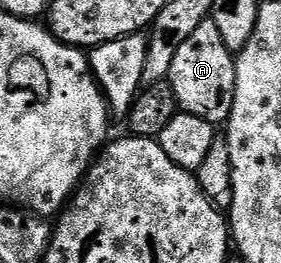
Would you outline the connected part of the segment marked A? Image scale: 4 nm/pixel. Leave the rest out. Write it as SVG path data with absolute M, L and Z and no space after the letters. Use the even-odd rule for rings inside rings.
M212 19L203 20L178 46L178 54L174 54L174 62L170 66L167 84L175 92L176 102L181 112L189 112L203 120L207 116L220 116L227 121L234 106L234 90L236 89L236 56L222 42L222 33L214 26Z

